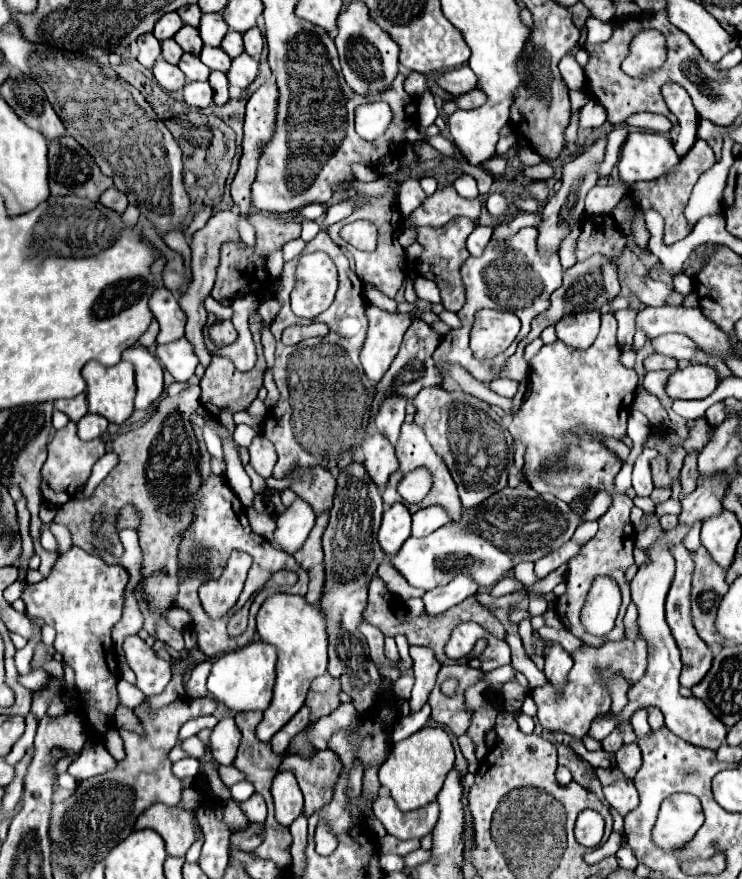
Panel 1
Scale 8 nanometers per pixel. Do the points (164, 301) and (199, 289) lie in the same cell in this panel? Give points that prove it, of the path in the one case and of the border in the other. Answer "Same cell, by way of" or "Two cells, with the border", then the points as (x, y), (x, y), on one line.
Two cells, with the border (178, 296), (180, 306), (182, 307), (182, 310), (184, 310), (187, 316), (185, 337)

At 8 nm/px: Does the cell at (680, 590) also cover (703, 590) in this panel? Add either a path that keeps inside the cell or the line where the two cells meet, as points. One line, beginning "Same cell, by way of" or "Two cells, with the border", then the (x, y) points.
Two cells, with the border (691, 552), (695, 562), (691, 595), (692, 622), (696, 627), (698, 636), (709, 647), (713, 648)

